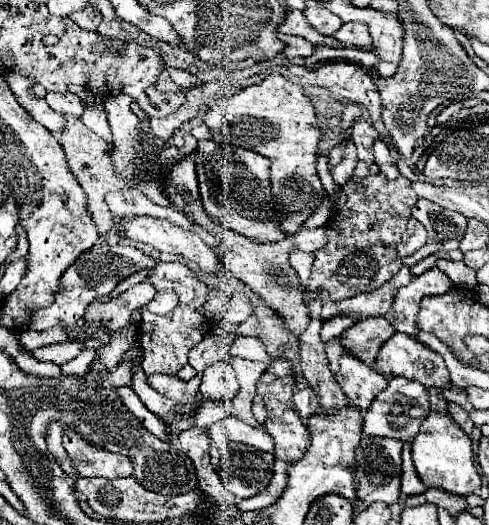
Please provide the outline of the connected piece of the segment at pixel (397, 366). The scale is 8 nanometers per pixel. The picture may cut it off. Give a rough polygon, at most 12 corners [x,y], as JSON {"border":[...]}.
{"border":[[399,334],[373,364],[383,376],[405,376],[427,388],[449,384],[437,352]]}

